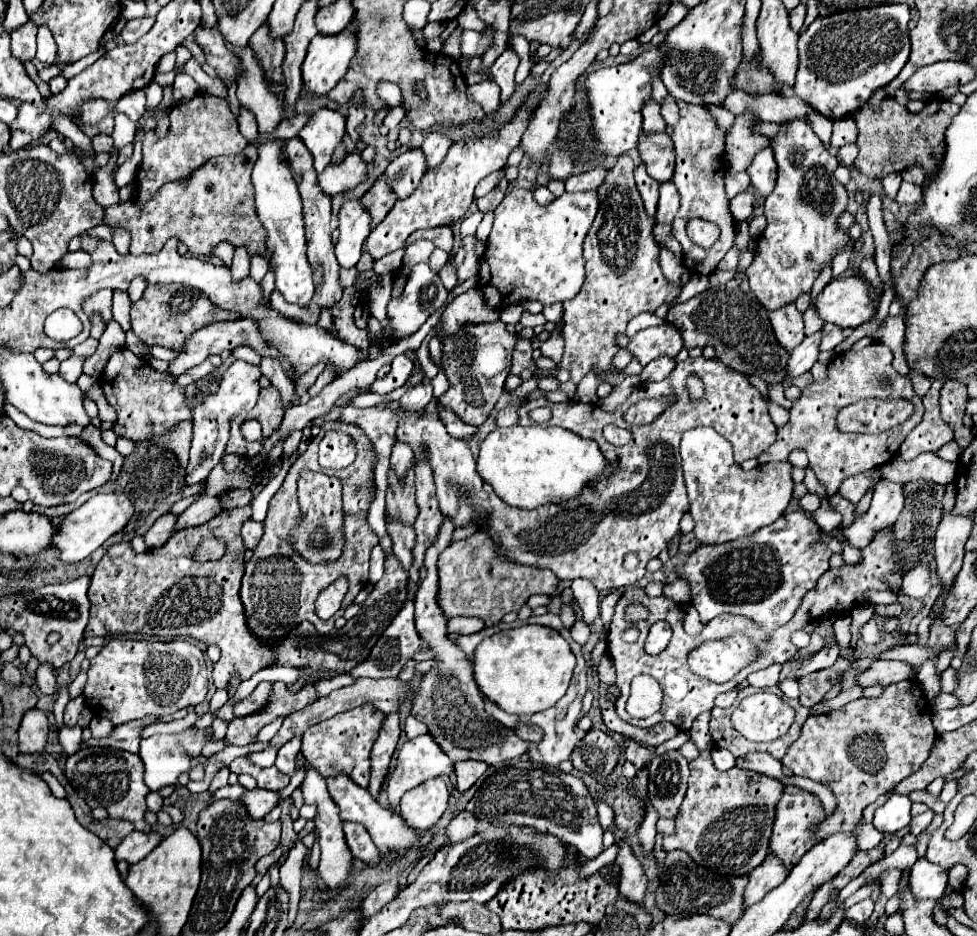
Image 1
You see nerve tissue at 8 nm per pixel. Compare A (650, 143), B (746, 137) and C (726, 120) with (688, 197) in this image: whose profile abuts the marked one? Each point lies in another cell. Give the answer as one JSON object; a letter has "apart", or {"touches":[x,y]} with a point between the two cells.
{"A":{"touches":[675,156]},"B":{"touches":[723,153]},"C":{"touches":[714,119]}}

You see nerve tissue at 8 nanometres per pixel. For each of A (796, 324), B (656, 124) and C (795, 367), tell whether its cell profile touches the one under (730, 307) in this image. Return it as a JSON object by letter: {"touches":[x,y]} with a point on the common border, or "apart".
{"A":{"touches":[775,335]},"B":"apart","C":{"touches":[786,367]}}

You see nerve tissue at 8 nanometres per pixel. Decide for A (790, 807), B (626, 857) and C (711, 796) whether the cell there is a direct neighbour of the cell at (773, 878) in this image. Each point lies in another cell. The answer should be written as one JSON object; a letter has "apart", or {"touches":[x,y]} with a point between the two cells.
{"A":{"touches":[780,860]},"B":"apart","C":{"touches":[759,864]}}

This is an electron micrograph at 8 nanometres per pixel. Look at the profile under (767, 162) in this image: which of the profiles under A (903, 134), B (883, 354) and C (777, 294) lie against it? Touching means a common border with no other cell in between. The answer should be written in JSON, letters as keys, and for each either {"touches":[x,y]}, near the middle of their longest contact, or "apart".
{"A":"apart","B":"apart","C":{"touches":[776,171]}}

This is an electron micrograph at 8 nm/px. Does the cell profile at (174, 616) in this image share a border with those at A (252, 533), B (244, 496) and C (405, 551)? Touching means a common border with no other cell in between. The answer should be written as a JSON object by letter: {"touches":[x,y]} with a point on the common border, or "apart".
{"A":{"touches":[241,533]},"B":{"touches":[236,507]},"C":{"touches":[399,562]}}

